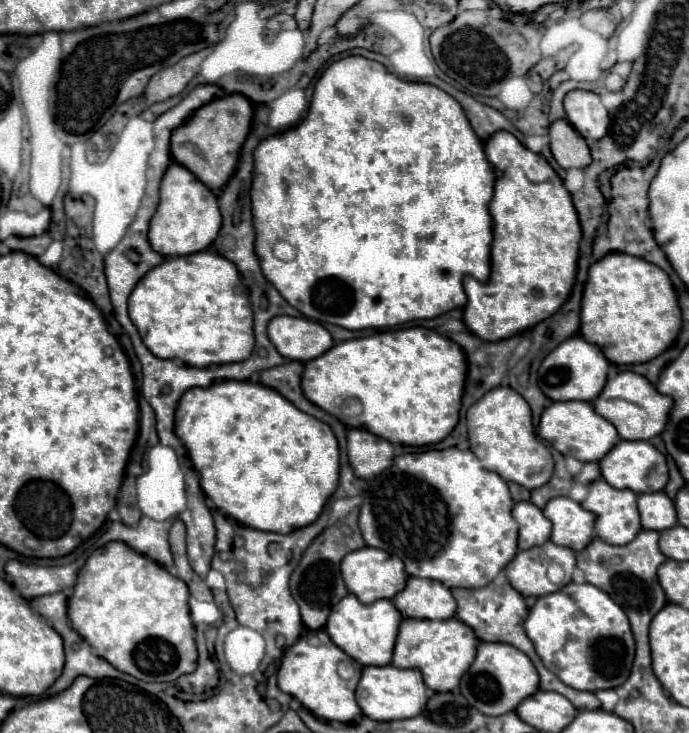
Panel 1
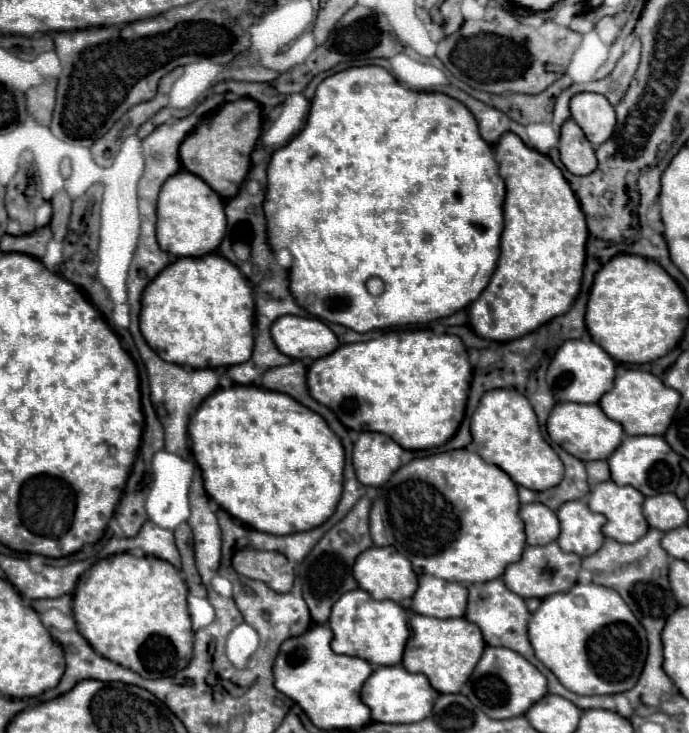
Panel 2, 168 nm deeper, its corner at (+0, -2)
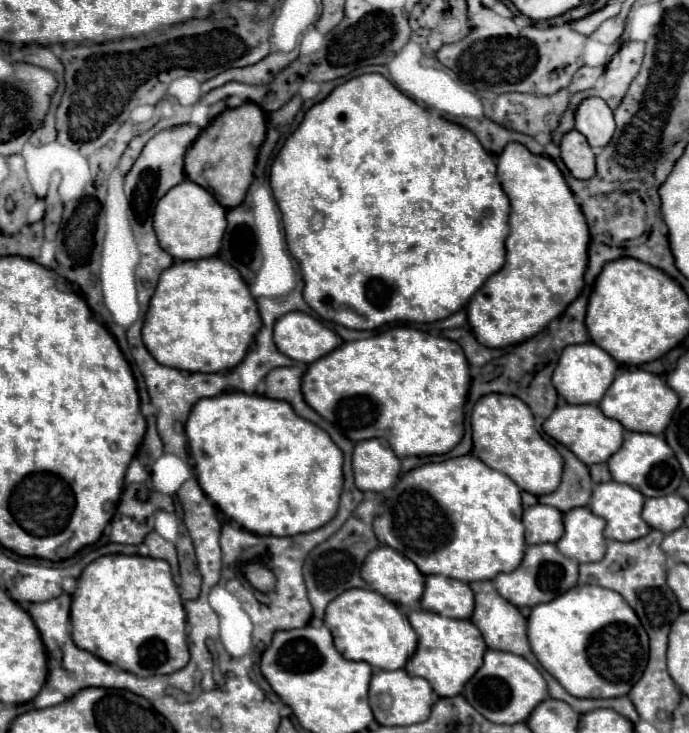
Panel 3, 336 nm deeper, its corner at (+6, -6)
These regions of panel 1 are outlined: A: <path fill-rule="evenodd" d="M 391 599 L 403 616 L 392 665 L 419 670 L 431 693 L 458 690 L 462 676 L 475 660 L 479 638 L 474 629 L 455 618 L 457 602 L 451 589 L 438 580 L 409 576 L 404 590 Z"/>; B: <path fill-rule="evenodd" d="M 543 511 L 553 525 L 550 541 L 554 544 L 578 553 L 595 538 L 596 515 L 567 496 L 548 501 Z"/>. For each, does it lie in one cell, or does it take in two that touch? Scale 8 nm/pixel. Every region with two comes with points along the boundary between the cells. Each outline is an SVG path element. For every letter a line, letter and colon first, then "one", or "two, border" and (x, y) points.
A: two, border (454, 617), (428, 619), (406, 616), (403, 618)
B: one

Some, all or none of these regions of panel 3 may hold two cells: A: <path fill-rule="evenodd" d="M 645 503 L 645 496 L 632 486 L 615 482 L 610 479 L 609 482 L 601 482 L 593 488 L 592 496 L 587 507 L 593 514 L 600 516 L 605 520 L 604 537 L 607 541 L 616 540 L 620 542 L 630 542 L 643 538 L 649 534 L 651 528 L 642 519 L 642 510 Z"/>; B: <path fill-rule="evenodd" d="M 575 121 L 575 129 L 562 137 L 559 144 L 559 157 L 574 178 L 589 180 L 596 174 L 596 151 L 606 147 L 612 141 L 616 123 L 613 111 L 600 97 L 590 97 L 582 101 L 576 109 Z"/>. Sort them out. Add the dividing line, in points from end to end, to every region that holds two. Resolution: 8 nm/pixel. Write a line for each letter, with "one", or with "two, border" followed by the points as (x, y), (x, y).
A: one
B: two, border (574, 129), (577, 129), (596, 150)

